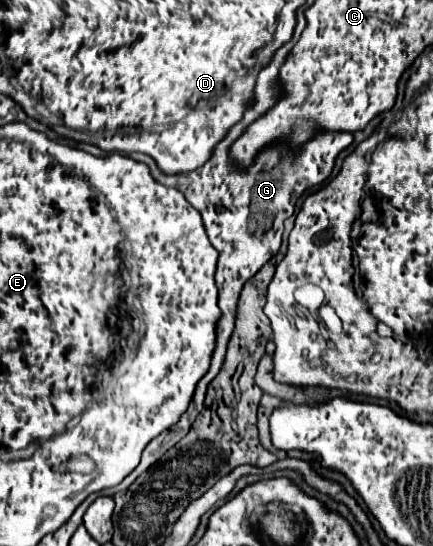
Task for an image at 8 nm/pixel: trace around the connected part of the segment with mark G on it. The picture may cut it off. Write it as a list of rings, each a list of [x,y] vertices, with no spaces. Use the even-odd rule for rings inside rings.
[[[285,43],[275,53],[271,63],[259,73],[257,85],[255,85],[255,99],[257,99],[255,107],[249,109],[245,113],[245,117],[237,125],[231,127],[231,131],[225,135],[225,139],[215,147],[213,157],[197,171],[189,171],[189,173],[181,173],[181,175],[163,175],[157,169],[155,161],[151,161],[151,157],[141,155],[141,153],[131,153],[131,157],[135,161],[145,163],[151,169],[151,175],[155,181],[159,181],[161,185],[171,185],[171,187],[181,189],[185,199],[201,213],[207,237],[209,237],[211,245],[219,251],[215,283],[219,289],[219,309],[223,311],[223,315],[219,317],[219,323],[215,327],[217,329],[215,355],[211,357],[209,373],[207,373],[207,377],[203,377],[197,383],[195,399],[191,399],[191,407],[187,407],[187,411],[181,415],[181,421],[175,427],[171,427],[171,431],[165,431],[163,435],[159,435],[147,443],[147,447],[143,449],[143,455],[141,455],[141,463],[117,485],[117,491],[127,489],[143,471],[147,471],[151,465],[155,465],[179,439],[183,439],[187,435],[191,423],[203,409],[203,397],[205,397],[207,383],[221,369],[221,363],[225,357],[225,347],[227,347],[227,341],[233,331],[235,305],[237,305],[243,283],[249,277],[253,277],[279,251],[283,221],[293,215],[297,199],[309,187],[323,183],[331,175],[335,157],[339,155],[339,151],[343,151],[353,141],[353,135],[347,131],[319,131],[319,135],[315,135],[315,139],[311,139],[311,143],[307,143],[307,147],[303,147],[303,151],[299,151],[299,159],[291,159],[291,155],[287,155],[287,151],[283,151],[283,147],[271,147],[271,151],[263,151],[263,155],[259,155],[259,159],[255,159],[255,167],[251,167],[251,171],[231,171],[231,167],[227,167],[227,147],[231,147],[231,143],[235,143],[235,139],[239,139],[239,135],[243,135],[243,127],[247,127],[247,123],[253,123],[255,119],[259,119],[259,115],[263,115],[263,111],[267,111],[267,107],[271,107],[271,103],[275,103],[275,91],[271,91],[271,83],[275,83],[275,75],[279,75],[279,67],[283,65],[283,59],[287,59],[287,51],[291,51],[293,45],[295,43]]]

